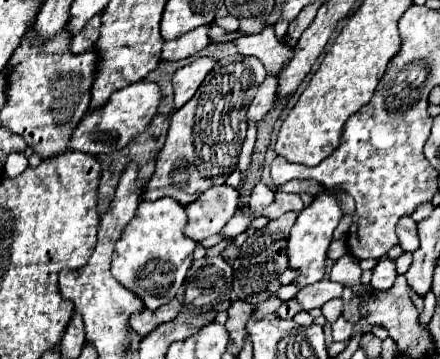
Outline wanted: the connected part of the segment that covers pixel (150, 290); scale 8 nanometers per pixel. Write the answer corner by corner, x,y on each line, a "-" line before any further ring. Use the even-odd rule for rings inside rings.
159,198
155,202
141,200
135,218
125,226
115,244
111,274
123,282
125,288
141,296
149,310
155,310
175,298
177,288
183,284
187,270
193,264
193,250
197,242
183,236
187,222
185,216
185,208
171,198

